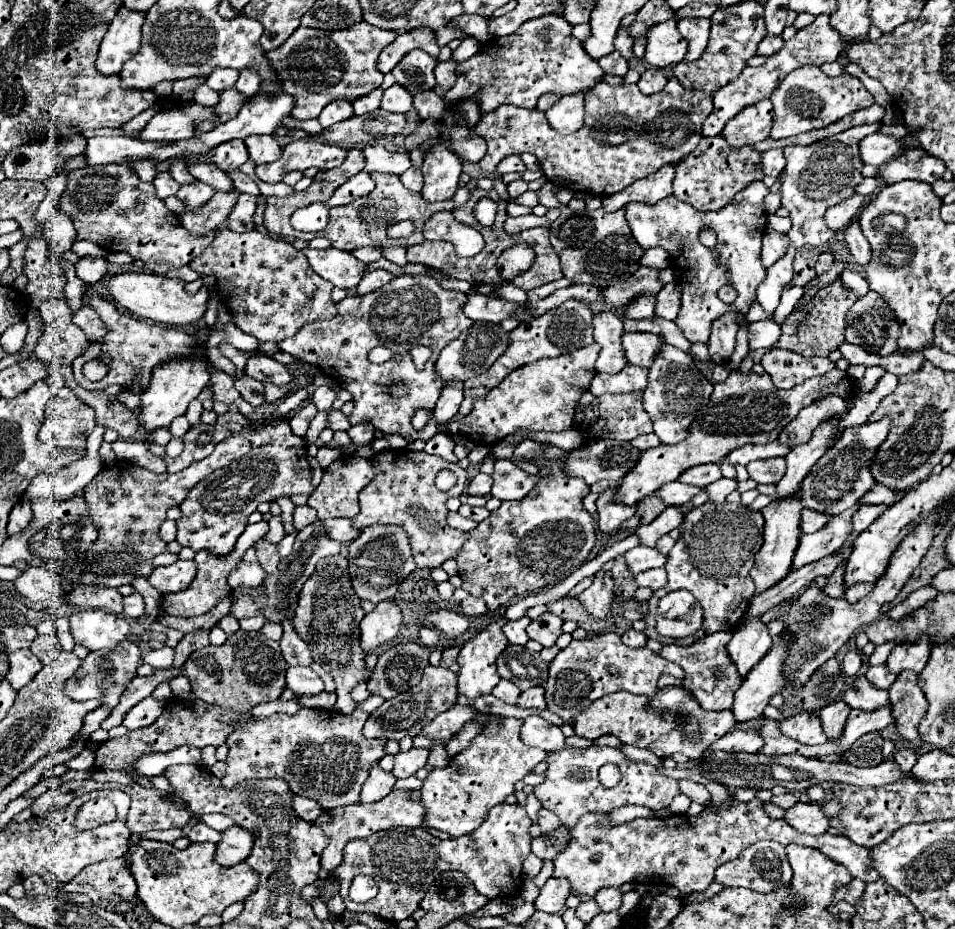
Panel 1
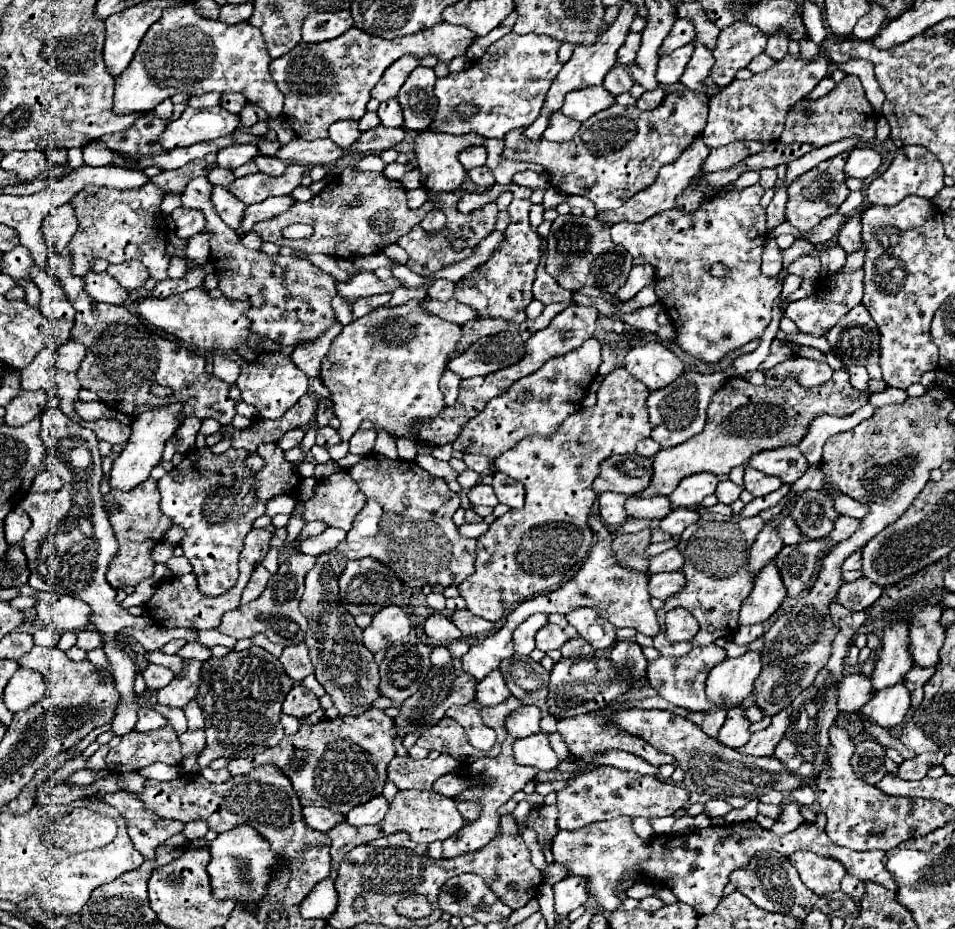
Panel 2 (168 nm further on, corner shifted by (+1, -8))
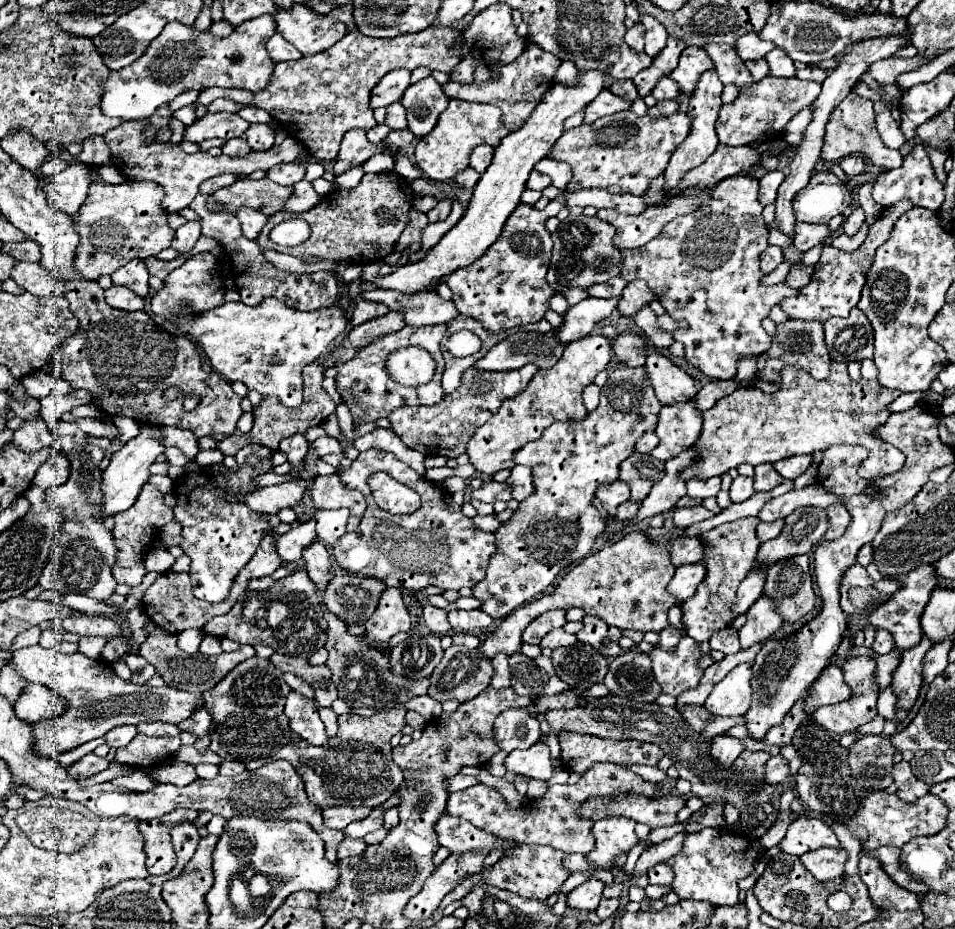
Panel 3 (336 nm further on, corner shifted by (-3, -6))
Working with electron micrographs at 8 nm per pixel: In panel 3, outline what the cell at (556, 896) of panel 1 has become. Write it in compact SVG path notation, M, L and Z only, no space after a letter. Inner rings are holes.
M586 880L584 884L576 886L572 892L568 892L566 906L574 910L594 910L600 904L600 894L602 894L604 882L600 880Z

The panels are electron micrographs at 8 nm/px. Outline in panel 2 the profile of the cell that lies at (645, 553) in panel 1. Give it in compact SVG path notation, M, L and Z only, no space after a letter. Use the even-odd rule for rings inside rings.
M672 548L672 550L666 550L666 552L650 558L648 572L650 574L656 574L656 572L674 572L674 570L680 570L682 566L684 566L684 556L680 556L678 548Z

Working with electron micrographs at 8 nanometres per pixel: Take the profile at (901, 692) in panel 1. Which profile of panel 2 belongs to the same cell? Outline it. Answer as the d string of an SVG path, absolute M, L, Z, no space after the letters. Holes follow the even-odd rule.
M932 666L932 668L912 668L910 672L908 672L908 676L904 678L904 684L906 684L906 688L910 690L910 694L912 694L912 708L918 708L920 706L920 702L922 702L922 692L924 692L924 684L930 680L930 676L936 672L934 670L936 666Z

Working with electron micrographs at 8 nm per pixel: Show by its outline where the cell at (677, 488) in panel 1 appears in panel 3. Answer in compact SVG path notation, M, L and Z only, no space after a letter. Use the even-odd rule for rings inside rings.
M628 500L628 502L624 502L624 504L618 506L618 514L616 514L616 518L618 518L618 520L630 520L630 518L636 518L638 510L640 510L640 504Z

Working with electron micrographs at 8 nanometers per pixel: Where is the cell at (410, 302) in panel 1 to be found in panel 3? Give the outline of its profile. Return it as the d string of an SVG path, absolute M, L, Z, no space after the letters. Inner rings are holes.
M434 324L434 326L404 326L398 332L384 334L380 338L374 338L368 346L362 346L356 356L348 362L338 362L334 368L338 370L336 376L336 390L342 396L342 402L350 408L354 416L354 428L358 428L364 422L374 422L380 418L388 418L396 408L400 406L434 406L444 398L444 390L440 386L440 378L444 372L444 356L442 356L442 338L446 336L448 326L446 324ZM404 346L420 346L430 352L430 356L436 360L436 374L428 384L422 386L402 386L394 382L388 376L386 360L388 356Z

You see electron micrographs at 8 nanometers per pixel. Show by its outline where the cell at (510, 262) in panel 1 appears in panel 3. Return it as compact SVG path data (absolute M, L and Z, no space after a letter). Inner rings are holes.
M518 204L518 208L508 216L500 238L470 266L448 276L446 284L454 292L452 300L460 314L476 318L490 332L504 332L544 318L548 298L554 294L546 282L552 238L544 228L544 222L550 216L550 208L538 210L528 204Z

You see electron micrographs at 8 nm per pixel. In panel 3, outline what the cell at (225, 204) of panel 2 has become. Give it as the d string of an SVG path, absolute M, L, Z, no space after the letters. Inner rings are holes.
M238 208L236 218L242 224L242 234L250 240L256 240L256 234L262 230L262 226L266 222L266 216L258 210L252 210L252 208Z

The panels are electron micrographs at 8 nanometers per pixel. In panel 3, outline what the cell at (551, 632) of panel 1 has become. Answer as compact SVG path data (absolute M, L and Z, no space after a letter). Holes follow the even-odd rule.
M560 628L560 630L548 632L546 638L540 642L540 646L554 650L554 648L558 648L558 646L574 646L576 642L578 642L578 640L576 640L574 634L568 634L568 632L564 632L564 630Z

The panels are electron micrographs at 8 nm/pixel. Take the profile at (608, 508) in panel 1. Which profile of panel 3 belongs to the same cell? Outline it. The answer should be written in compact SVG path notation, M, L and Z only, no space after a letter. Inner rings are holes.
M612 482L612 484L604 484L600 486L600 490L596 490L596 498L600 500L602 508L610 514L610 516L616 516L616 508L626 502L630 496L630 490L628 490L628 484L624 482Z

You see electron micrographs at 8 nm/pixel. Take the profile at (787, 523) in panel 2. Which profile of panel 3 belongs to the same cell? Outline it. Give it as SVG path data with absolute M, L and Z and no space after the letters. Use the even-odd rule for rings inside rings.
M782 518L774 520L774 522L760 522L756 534L758 534L760 542L768 542L768 540L774 540L776 536L780 536L782 528L784 528L784 520Z

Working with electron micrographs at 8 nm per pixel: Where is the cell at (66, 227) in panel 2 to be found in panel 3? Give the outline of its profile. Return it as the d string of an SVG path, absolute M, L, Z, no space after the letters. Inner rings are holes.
M74 160L62 174L54 176L46 184L46 198L52 206L74 218L88 194L88 178L84 178L84 164Z

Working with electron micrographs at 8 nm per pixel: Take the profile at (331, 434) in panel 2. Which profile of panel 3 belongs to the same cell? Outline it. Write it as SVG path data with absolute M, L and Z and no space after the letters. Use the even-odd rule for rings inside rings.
M322 436L322 438L314 440L310 444L310 448L314 450L316 456L326 456L326 454L332 454L332 452L340 452L342 450L340 442L336 438L332 438L332 436Z

